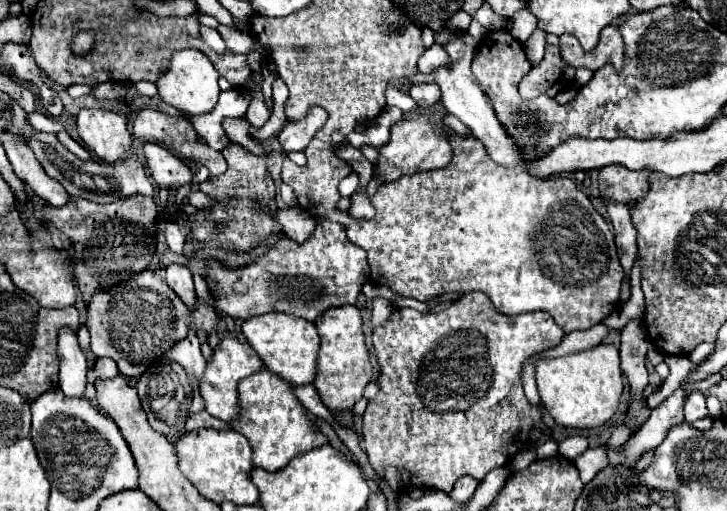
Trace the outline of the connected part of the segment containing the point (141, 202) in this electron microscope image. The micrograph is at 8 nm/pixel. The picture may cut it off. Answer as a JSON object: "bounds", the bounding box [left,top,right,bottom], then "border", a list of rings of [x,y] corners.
{"bounds":[37,196,159,306],"border":[[[127,196],[113,204],[93,204],[89,200],[71,200],[63,208],[37,208],[37,222],[47,220],[51,226],[59,228],[73,244],[75,262],[75,282],[81,290],[85,306],[89,306],[97,290],[111,290],[119,282],[127,282],[133,274],[151,268],[155,254],[155,224],[159,220],[157,206],[149,196]]]}

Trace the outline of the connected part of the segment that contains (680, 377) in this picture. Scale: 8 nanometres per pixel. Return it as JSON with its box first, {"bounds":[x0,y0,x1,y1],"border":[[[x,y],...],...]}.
{"bounds":[647,356,699,408],"border":[[[665,356],[665,364],[669,366],[671,374],[667,376],[667,380],[661,384],[661,390],[651,394],[647,400],[649,400],[649,408],[657,408],[667,396],[671,396],[679,386],[681,382],[693,374],[697,370],[699,364],[691,362],[687,356]]]}

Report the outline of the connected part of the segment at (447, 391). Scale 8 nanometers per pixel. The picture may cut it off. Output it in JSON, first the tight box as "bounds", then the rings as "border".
{"bounds":[363,292,563,492],"border":[[[469,292],[463,294],[459,300],[451,302],[447,308],[443,308],[441,312],[427,312],[421,314],[413,308],[397,308],[391,318],[379,326],[373,332],[373,348],[377,352],[377,362],[379,362],[379,392],[375,398],[369,400],[365,414],[363,414],[363,442],[365,442],[365,452],[369,458],[369,464],[373,466],[373,470],[383,476],[385,466],[395,466],[401,474],[401,484],[403,486],[427,486],[427,488],[437,488],[443,492],[451,492],[453,484],[457,478],[469,474],[477,480],[483,480],[485,474],[493,468],[505,466],[507,460],[511,460],[521,446],[525,446],[529,442],[529,432],[531,428],[541,420],[541,410],[543,406],[531,406],[523,394],[523,386],[521,386],[521,366],[523,362],[543,350],[555,348],[563,338],[561,328],[553,322],[553,318],[549,318],[549,314],[545,312],[529,312],[529,314],[521,314],[521,316],[505,316],[501,312],[495,310],[493,302],[483,294],[483,292]]]}

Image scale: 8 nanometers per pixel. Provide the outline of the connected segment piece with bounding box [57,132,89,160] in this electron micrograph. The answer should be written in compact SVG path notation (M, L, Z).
M59 132L59 134L57 134L57 140L59 140L63 146L66 146L70 152L75 154L77 158L81 158L81 160L89 160L89 152L87 152L81 144L77 144L67 132Z

